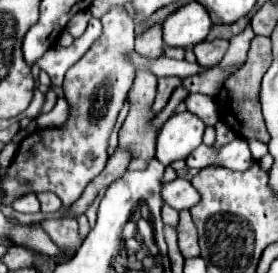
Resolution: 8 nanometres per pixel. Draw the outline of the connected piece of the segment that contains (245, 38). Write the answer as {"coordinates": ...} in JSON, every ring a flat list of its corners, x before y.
{"coordinates":[[248,23,248,27,240,35,234,35,230,39,230,47,228,47,228,51,226,51,220,67,230,67,230,65,236,65,236,63,244,63,252,39,254,39,254,31,252,31,252,27]]}

